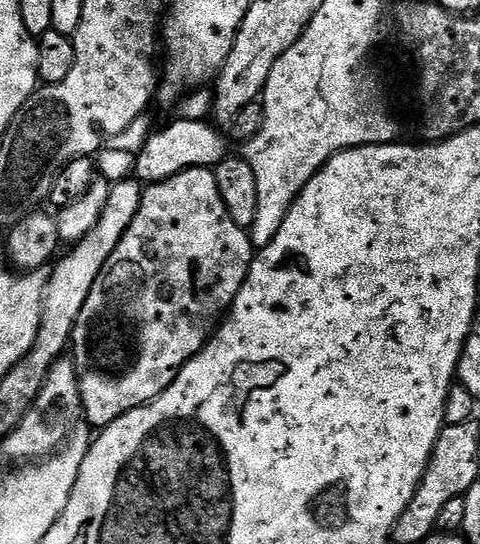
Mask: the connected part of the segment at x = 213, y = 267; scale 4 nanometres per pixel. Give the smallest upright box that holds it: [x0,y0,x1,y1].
[72,166,256,427]

